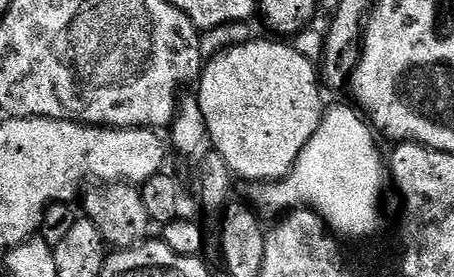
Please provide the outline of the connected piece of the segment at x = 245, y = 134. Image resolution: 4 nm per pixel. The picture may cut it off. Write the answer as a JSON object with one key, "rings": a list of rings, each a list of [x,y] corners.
{"rings":[[[254,39],[251,43],[238,43],[235,47],[220,52],[211,63],[209,60],[203,66],[202,74],[196,83],[196,94],[200,101],[200,110],[204,113],[204,121],[208,125],[208,143],[213,150],[220,153],[220,157],[224,157],[224,161],[228,161],[231,172],[239,180],[273,181],[282,179],[285,175],[290,174],[290,170],[296,165],[296,161],[300,157],[301,151],[298,150],[298,57],[300,54],[286,41],[273,43],[270,39]]]}

